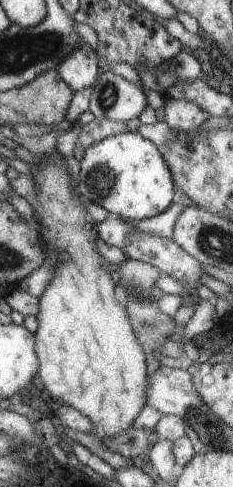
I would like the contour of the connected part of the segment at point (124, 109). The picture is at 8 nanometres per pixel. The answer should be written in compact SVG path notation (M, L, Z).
M111 70L95 82L89 102L89 110L96 118L123 123L140 116L146 106L148 98L142 87Z

